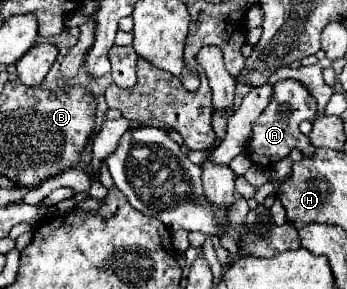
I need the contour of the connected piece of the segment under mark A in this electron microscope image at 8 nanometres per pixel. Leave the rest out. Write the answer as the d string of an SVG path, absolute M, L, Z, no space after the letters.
M281 79L273 85L273 97L267 105L267 109L261 113L257 123L253 125L253 135L247 147L247 155L255 165L275 165L283 157L291 153L291 149L301 149L303 155L313 153L313 145L309 143L309 137L305 137L299 131L299 123L305 119L315 119L317 113L317 101L315 97L303 87L303 83L295 79Z

